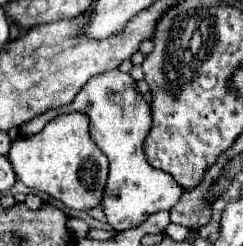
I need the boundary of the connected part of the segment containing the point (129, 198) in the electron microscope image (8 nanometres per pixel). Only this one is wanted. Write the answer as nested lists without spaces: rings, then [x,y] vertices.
[[[114,68],[114,70],[108,70],[106,74],[98,74],[90,78],[90,82],[76,94],[76,98],[70,104],[38,114],[36,118],[20,126],[22,136],[32,136],[40,132],[46,126],[46,122],[50,122],[58,114],[58,110],[60,112],[84,112],[90,116],[90,136],[110,160],[110,174],[108,174],[108,184],[104,188],[102,206],[104,206],[106,220],[114,230],[130,230],[142,224],[146,216],[160,212],[160,210],[170,210],[182,194],[182,188],[178,186],[178,182],[174,182],[170,174],[146,162],[142,144],[144,144],[144,138],[150,126],[134,126],[134,116],[132,120],[128,120],[130,116],[120,114],[120,104],[124,106],[134,104],[136,98],[138,98],[136,80],[130,74],[124,74],[118,68]]]

